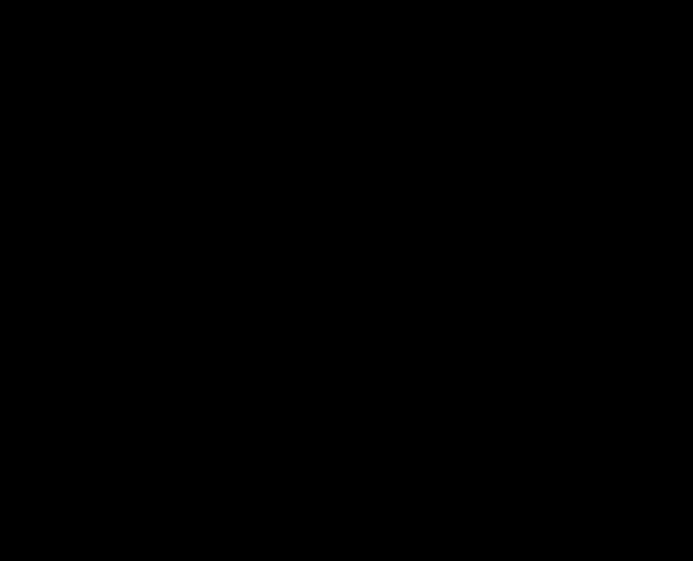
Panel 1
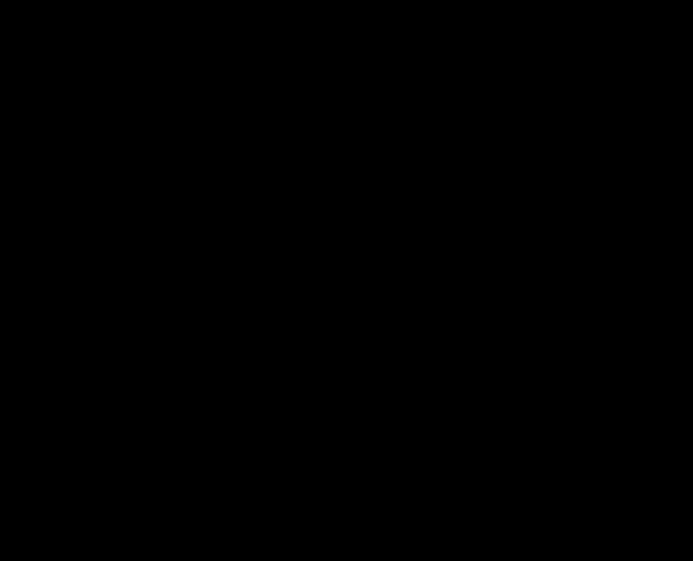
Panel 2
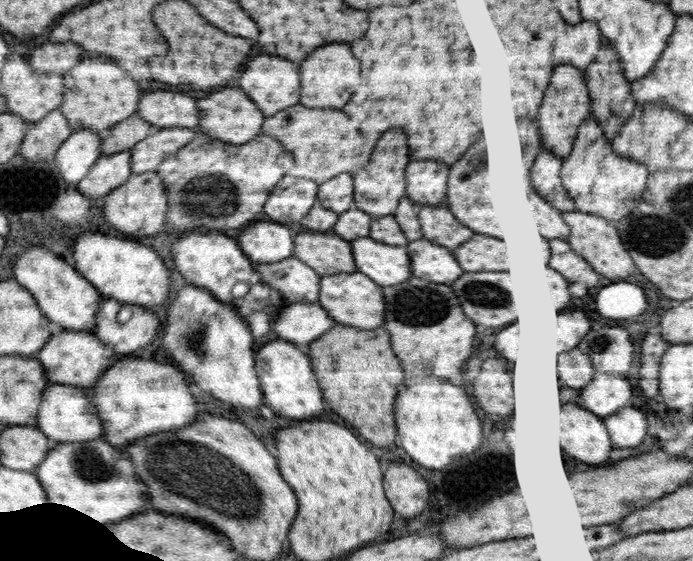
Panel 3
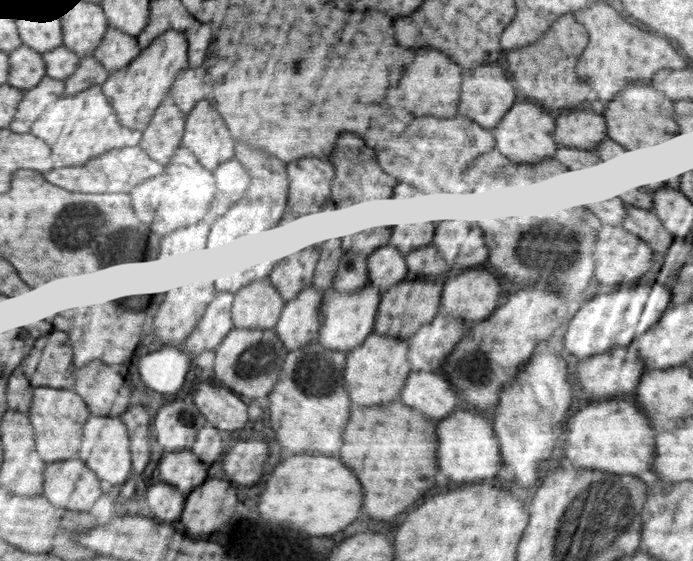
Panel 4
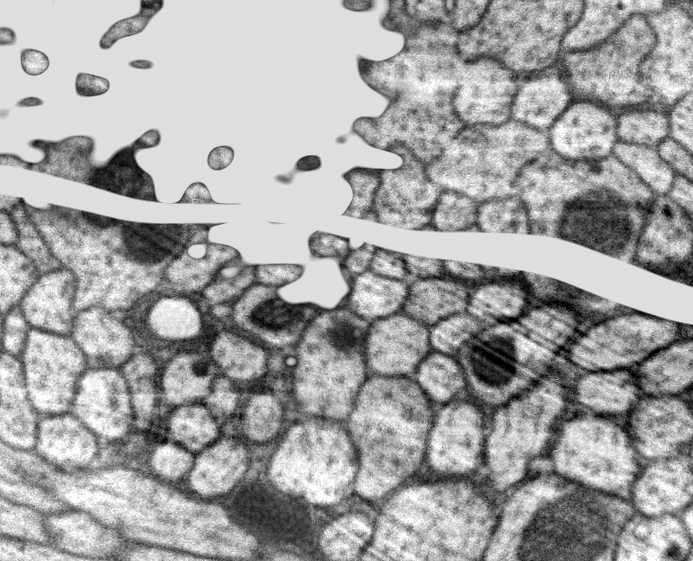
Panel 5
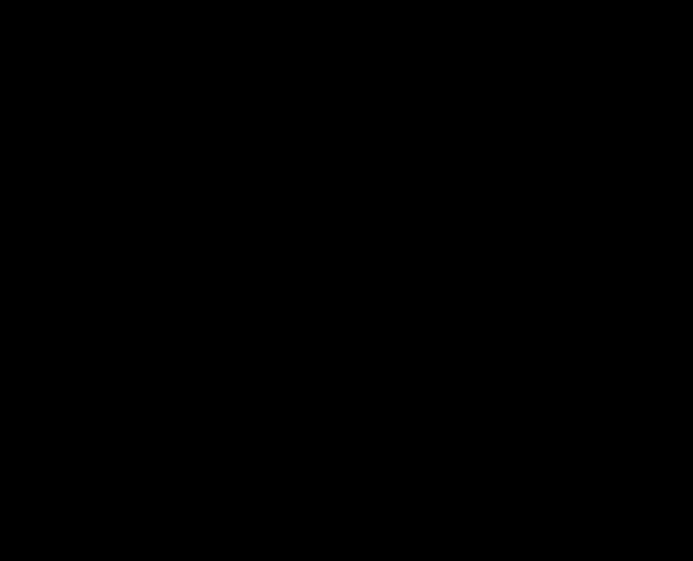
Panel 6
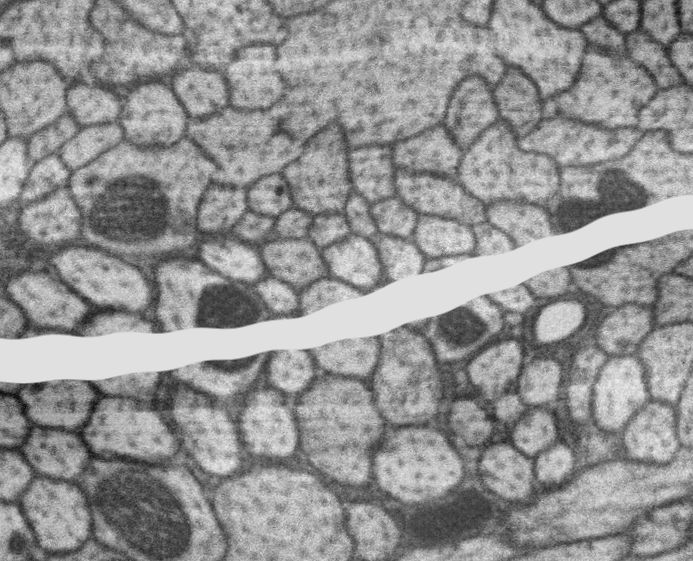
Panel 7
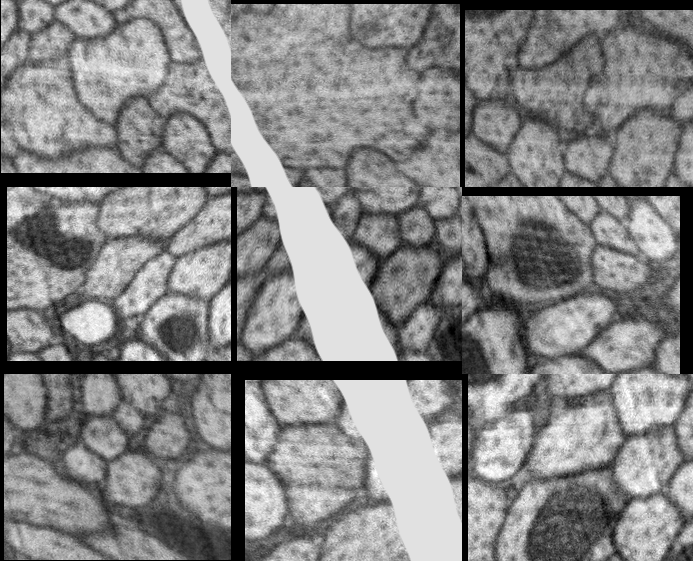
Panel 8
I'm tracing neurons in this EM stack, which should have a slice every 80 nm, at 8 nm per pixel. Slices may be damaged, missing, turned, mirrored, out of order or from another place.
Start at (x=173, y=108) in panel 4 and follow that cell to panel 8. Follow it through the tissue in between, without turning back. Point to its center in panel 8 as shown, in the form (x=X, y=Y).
(x=142, y=131)

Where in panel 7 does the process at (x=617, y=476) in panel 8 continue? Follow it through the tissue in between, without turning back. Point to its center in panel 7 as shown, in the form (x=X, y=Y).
(x=57, y=453)

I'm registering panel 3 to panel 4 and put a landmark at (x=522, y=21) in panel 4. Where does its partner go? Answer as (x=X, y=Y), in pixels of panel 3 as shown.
(x=231, y=13)

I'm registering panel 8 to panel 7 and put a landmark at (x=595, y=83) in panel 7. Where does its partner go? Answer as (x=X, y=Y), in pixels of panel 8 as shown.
(x=60, y=89)

